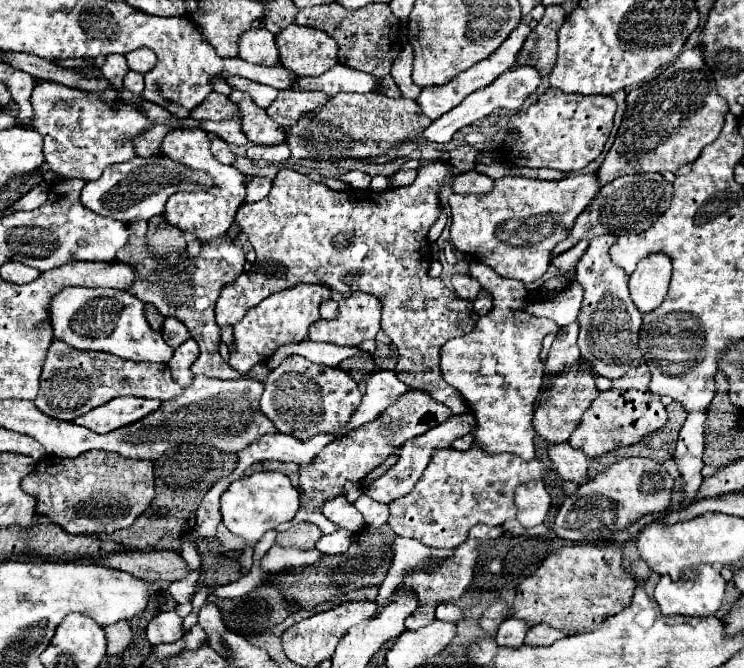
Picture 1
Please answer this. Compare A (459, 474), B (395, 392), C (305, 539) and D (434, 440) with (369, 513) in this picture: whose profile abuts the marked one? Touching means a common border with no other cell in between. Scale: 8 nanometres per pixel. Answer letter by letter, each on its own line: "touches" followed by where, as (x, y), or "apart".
A: touches (389, 513)
B: apart
C: apart
D: touches (374, 499)

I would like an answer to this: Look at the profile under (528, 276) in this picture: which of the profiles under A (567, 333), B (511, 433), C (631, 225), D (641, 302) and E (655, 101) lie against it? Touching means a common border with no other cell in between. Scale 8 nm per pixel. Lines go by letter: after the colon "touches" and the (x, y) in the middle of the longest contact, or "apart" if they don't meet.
A: apart
B: touches (498, 273)
C: touches (574, 222)
D: apart
E: touches (597, 180)

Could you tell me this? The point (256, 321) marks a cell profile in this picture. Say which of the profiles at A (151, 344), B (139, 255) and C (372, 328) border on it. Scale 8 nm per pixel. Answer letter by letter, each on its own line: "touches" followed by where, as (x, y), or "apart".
A: apart
B: touches (246, 371)
C: touches (310, 325)

